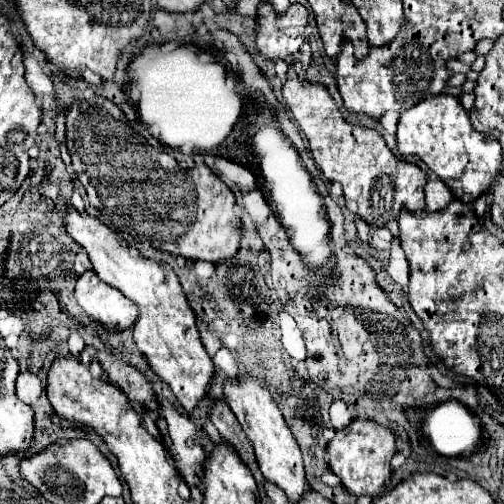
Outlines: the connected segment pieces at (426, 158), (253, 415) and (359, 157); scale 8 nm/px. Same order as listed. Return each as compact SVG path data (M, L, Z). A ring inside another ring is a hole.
M433 95L425 101L417 103L413 109L401 113L399 129L397 129L397 151L401 155L417 155L441 181L447 183L447 187L453 191L453 195L465 203L473 203L481 195L489 193L495 185L495 175L501 171L501 145L497 145L497 139L489 135L481 135L471 127L467 111L461 107L459 99L453 95Z
M251 375L241 377L241 379L225 379L223 391L225 391L227 405L231 407L231 411L235 413L243 431L247 433L249 441L255 447L257 463L259 463L263 477L267 481L279 485L287 493L291 503L297 503L301 499L301 495L309 489L307 479L305 479L303 459L301 459L299 445L297 445L291 429L287 427L283 415L281 415L281 409L273 401L271 393L267 391L267 387L261 381L257 381Z
M293 75L283 85L283 97L293 119L301 125L323 177L331 183L341 183L343 197L347 201L357 201L357 215L367 225L383 227L383 215L385 219L397 219L401 209L411 213L425 209L425 173L417 165L395 157L375 129L343 121L333 97L323 85L303 83Z

